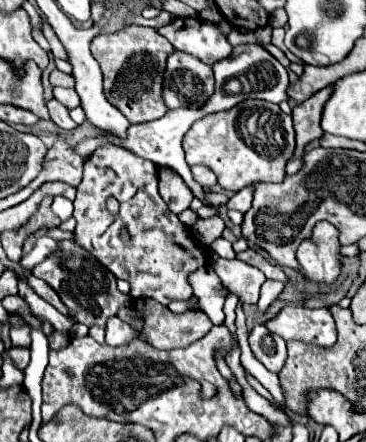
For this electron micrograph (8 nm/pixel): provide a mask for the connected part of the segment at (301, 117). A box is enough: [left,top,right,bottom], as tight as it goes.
[292,86,332,156]

